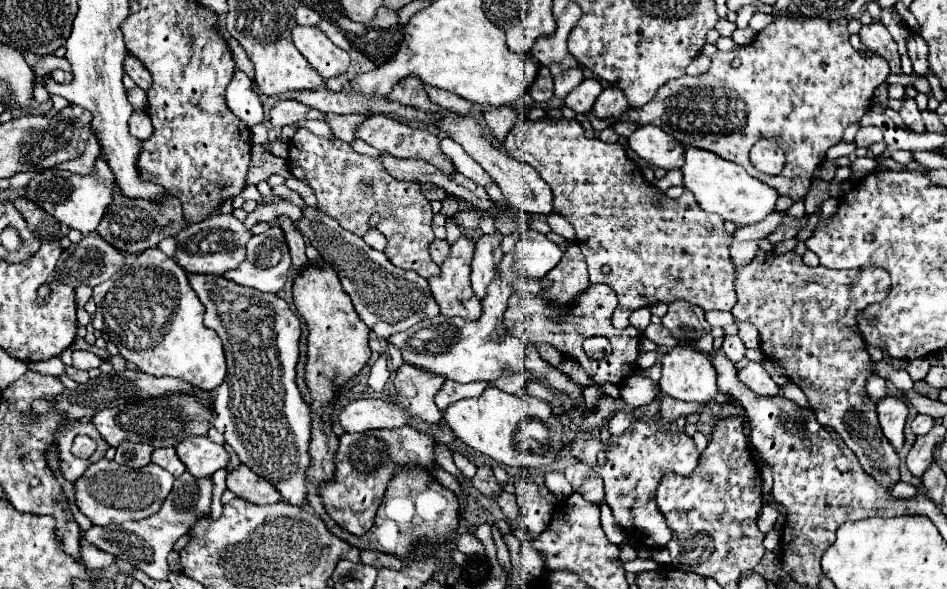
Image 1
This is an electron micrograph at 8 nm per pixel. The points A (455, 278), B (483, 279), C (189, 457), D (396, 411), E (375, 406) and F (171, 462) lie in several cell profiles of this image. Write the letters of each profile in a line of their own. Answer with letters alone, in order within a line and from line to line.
A
B
C
D E
F

